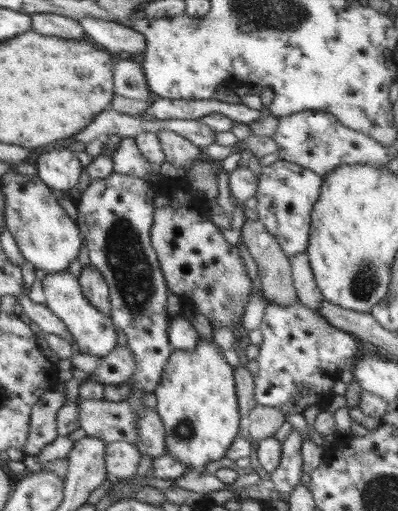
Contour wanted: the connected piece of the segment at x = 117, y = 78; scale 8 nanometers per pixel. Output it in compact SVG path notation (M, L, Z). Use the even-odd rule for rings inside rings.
M115 59L113 63L113 89L116 94L132 100L150 100L151 90L146 84L141 65L130 59Z

